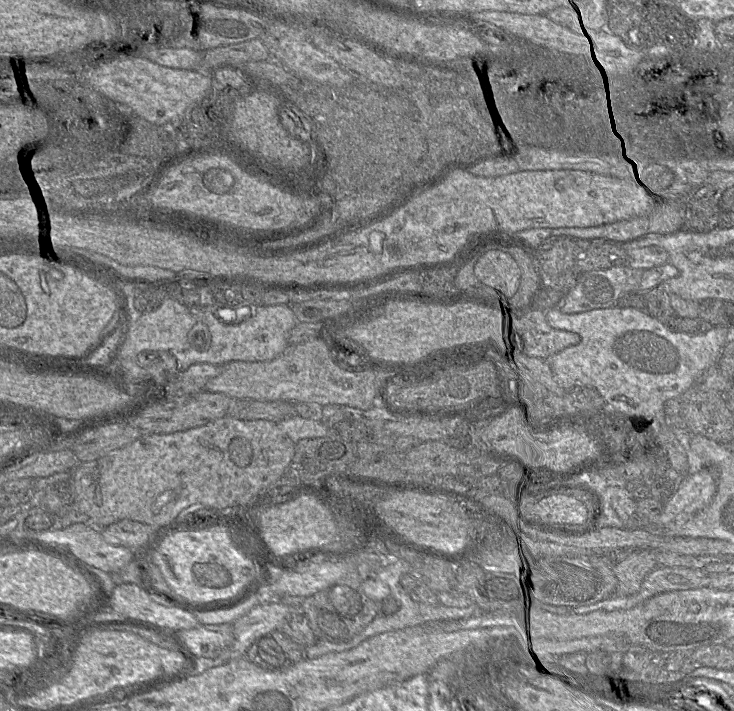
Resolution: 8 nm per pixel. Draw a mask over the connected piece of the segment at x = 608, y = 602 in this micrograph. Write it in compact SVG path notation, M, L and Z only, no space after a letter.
M656 567L643 581L640 589L631 596L610 596L591 605L566 608L574 613L589 613L594 610L630 609L658 594L709 586L709 581L710 575L703 569Z

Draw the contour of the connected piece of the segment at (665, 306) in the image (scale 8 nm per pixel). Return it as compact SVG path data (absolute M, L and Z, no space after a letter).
M662 285L643 292L642 295L645 299L646 313L671 330L688 334L701 334L711 329L711 324L700 317L680 316L671 306L670 293Z

